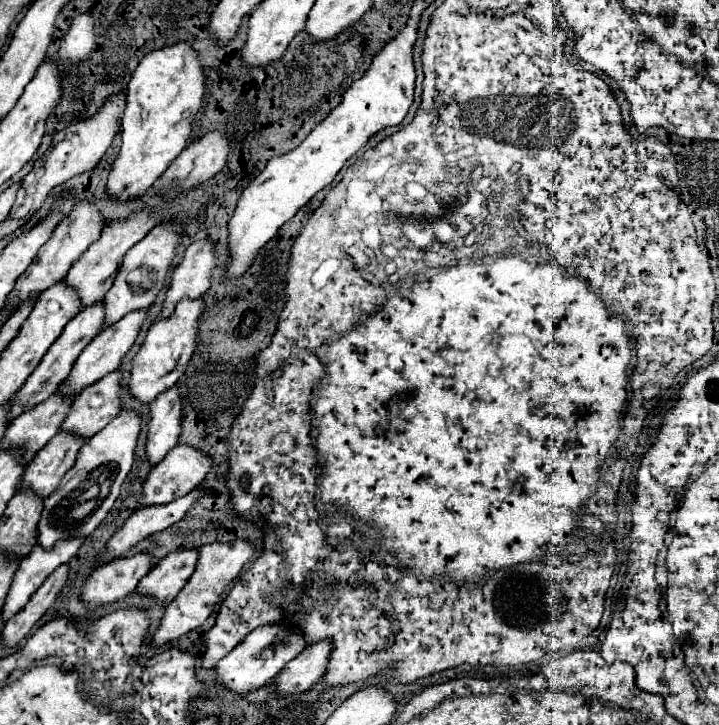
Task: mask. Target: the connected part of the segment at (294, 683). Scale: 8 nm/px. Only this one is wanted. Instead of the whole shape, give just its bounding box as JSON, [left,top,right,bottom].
[276,641,328,697]

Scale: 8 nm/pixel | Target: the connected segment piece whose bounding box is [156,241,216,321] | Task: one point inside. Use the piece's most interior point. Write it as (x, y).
(191, 278)

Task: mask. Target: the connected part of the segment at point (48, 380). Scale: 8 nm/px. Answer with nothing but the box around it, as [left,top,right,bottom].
[10,303,104,421]

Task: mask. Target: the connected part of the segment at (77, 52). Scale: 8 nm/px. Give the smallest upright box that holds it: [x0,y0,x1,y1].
[58,13,94,59]

